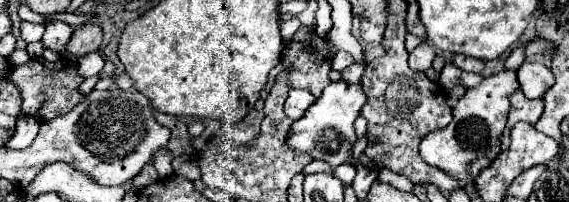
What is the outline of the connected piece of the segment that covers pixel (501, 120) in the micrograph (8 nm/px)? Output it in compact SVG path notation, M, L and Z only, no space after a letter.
M501 71L497 75L487 77L479 87L467 89L465 95L453 109L453 121L439 131L427 135L421 143L423 161L431 167L441 169L453 179L469 177L471 163L477 159L493 161L501 153L501 133L507 123L509 113L509 97L519 89L517 71Z

